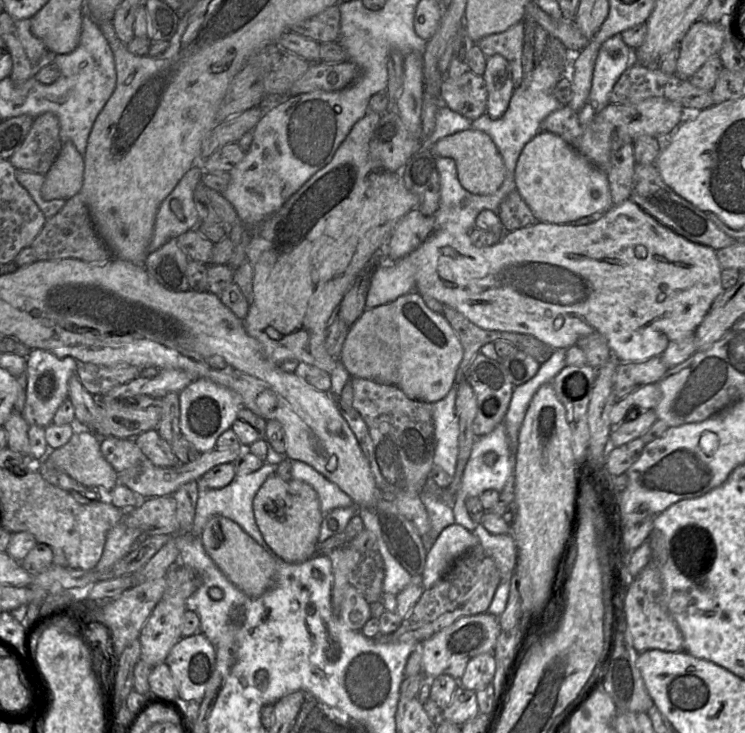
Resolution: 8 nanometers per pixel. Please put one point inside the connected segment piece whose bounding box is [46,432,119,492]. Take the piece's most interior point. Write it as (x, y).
(81, 458)

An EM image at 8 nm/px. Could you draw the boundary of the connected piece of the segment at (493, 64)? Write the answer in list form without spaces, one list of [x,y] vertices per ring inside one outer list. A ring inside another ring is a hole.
[[[498,54],[488,57],[483,78],[488,91],[486,112],[492,119],[499,119],[507,111],[514,92],[508,61]]]

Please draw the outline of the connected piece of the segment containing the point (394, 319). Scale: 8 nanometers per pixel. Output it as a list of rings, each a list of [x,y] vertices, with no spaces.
[[[413,290],[385,305],[366,308],[350,327],[339,360],[351,377],[394,385],[410,398],[435,403],[453,386],[463,355],[463,346],[445,316],[432,311]]]

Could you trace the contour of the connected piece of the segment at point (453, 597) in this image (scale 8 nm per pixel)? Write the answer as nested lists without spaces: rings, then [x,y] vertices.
[[[478,545],[457,558],[439,582],[424,590],[413,610],[395,632],[368,639],[422,643],[461,617],[487,612],[500,582],[500,573],[494,560]]]

